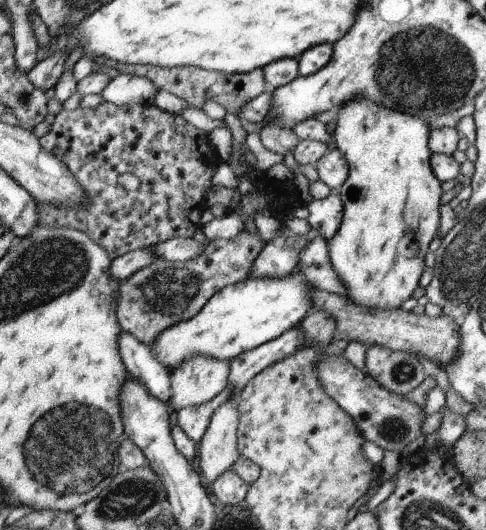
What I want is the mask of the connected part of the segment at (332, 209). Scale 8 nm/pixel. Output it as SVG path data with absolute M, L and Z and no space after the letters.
M336 191L330 192L323 200L313 200L308 203L307 218L313 233L321 235L324 240L332 238L337 232L342 218L343 203Z

